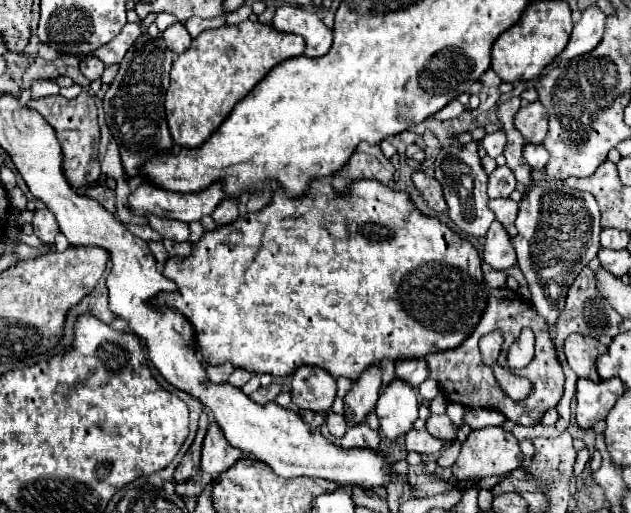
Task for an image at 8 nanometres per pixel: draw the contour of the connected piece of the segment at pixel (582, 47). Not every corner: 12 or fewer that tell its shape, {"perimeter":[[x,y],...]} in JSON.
{"perimeter":[[596,5],[582,11],[558,59],[590,53],[602,41],[606,15]]}

